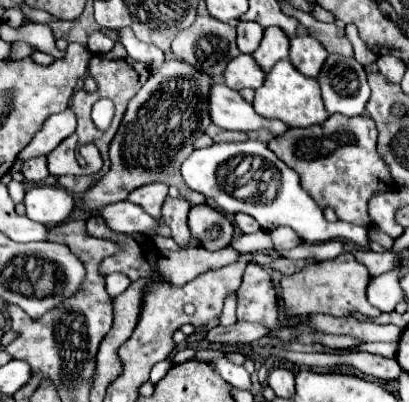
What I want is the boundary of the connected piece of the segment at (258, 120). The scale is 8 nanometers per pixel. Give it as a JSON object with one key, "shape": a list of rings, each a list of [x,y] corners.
{"shape":[[[211,84],[209,90],[209,116],[211,122],[225,130],[259,130],[269,128],[275,134],[285,134],[287,124],[281,120],[267,120],[263,116],[257,116],[253,106],[245,102],[239,92],[227,88],[225,84]]]}

